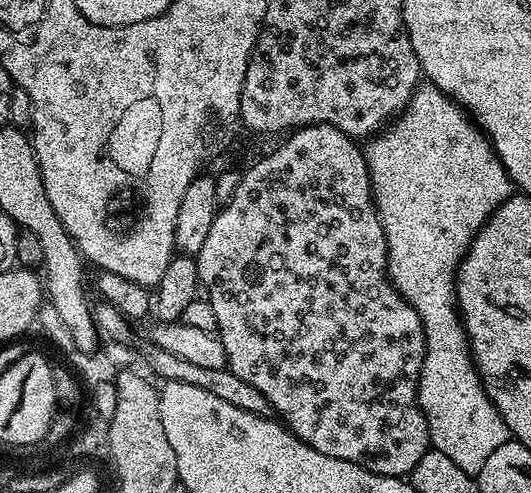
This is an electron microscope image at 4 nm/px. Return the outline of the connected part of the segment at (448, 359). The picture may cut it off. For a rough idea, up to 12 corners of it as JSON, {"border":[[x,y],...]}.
{"border":[[419,86],[365,144],[390,282],[416,309],[430,446],[477,477],[511,434],[458,267],[510,178]]}

